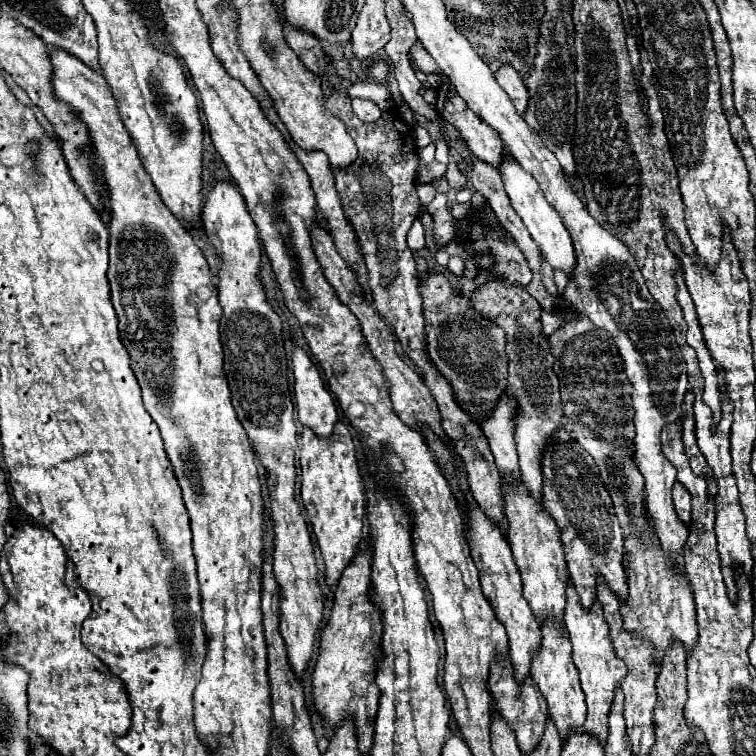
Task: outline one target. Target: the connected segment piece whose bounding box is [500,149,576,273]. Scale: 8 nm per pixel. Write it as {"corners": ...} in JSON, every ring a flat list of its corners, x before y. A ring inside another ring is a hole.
{"corners":[[506,149,504,153,504,167,500,167,500,173,502,173,502,183,504,183,504,189,512,201,512,207,514,211,522,217,526,229,530,231,532,239,536,241,536,245,540,247,540,251,544,253,546,261,554,267,554,269,564,269,566,273,570,273,576,265,576,253,574,253,574,247,572,247,572,239,566,231,566,227,562,225,562,219,560,215,554,211,554,207,546,201,544,193,540,191,540,185,536,183,536,179,532,175,528,175,528,171,524,171,520,167,520,163,516,163,516,159,512,159,510,151]]}

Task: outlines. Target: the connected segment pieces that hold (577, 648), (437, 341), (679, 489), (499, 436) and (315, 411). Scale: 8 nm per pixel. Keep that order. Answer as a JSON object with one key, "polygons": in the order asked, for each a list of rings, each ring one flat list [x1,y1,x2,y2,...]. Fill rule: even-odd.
{"polygons":[[[568,581,566,587,566,607,564,607,564,623,570,631,570,641,574,647,574,665,580,671,580,683,582,683,582,691,586,695,586,705,588,705,588,717,586,717,586,731,590,735,594,735,602,745,606,743,608,737,608,711,610,711,610,703,614,699,614,689,616,683,620,683,626,675,626,665,622,659,616,657,616,653,612,651,612,641,608,639,608,623,604,619,600,601,596,599,590,607,590,611,584,611,580,597,574,591,572,581]],[[428,271,428,277,420,283,420,295,424,299,422,311,426,319,426,347,428,357,432,359,432,365,448,379,456,403,474,419,488,419,488,415,494,409,492,399,500,399,504,395,504,379,508,379,508,355,506,355,506,339,504,331,496,327,486,315,480,315,480,311,472,311,472,303,468,297,462,297,456,287,444,277,440,271]],[[678,481,672,487,672,501,674,501,674,509,678,519,688,527,690,525,690,495,686,491,684,485,680,485]],[[500,399,492,417,480,425,490,441,496,465,506,483,514,483,520,477,516,441,512,435,516,423,512,423,512,415,516,415,516,403,512,403,512,399]],[[294,349,294,391,296,391,296,407,298,419,304,427,312,429,320,439,332,435,334,423,338,421,338,411,330,391,326,391,320,371,310,361,310,357,302,349]]]}

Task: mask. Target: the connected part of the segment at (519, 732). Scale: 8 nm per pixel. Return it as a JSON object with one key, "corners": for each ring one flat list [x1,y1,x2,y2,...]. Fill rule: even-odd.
{"corners":[[496,659,496,663,492,663,488,687,492,691,496,711,514,729,518,745,520,745,520,751,524,755,530,755,534,751,536,743,540,741,540,737,544,733,544,725,546,725,548,705,544,703,544,697,540,695,540,691,536,691,536,685,532,683,530,675,528,675,528,679,524,679,524,687,516,687,516,681,512,679,512,663,508,663,508,659,504,659,504,663,500,663,500,659]]}

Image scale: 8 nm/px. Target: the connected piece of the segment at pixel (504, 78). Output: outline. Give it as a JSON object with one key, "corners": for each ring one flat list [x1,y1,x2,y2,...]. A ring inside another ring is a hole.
{"corners":[[502,65,498,71,496,71,496,79,500,83,500,87,508,93,508,97,512,99,516,111,522,115,526,111,526,105,528,105,528,91,522,83,522,77,518,75,518,71,512,67,512,65]]}

